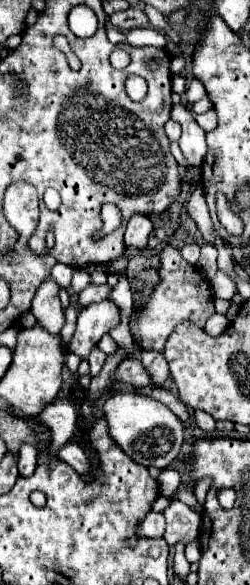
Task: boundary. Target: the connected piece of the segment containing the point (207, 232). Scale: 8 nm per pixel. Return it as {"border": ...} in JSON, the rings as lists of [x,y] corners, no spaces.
{"border":[[[196,186],[196,190],[192,192],[188,206],[186,206],[188,216],[196,222],[202,238],[206,244],[214,244],[214,226],[208,214],[208,206],[206,206],[206,198],[204,198],[204,190],[202,186]]]}

